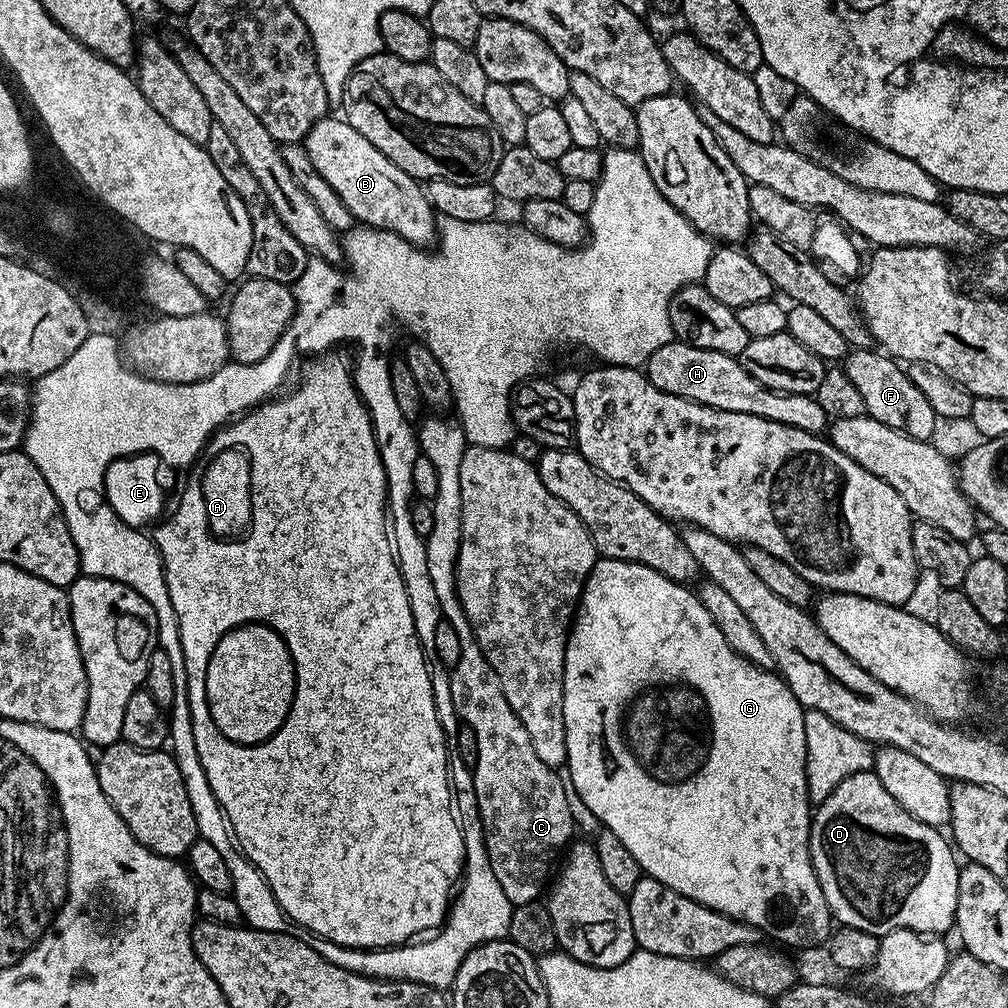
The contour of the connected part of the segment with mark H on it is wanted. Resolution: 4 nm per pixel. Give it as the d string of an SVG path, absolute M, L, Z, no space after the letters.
M683 342L667 344L650 354L646 375L650 383L658 386L658 390L683 400L693 400L696 404L704 404L707 408L754 414L758 418L782 422L798 430L817 434L823 433L830 424L830 417L812 396L770 390L762 386L762 382L750 378L737 357L714 350L702 350Z

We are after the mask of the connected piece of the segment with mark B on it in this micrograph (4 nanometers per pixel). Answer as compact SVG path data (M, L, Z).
M329 114L323 120L313 126L308 131L308 136L302 141L306 154L309 155L310 162L314 164L314 169L330 184L330 189L338 194L338 198L345 203L356 222L369 228L380 228L384 232L398 234L406 242L415 244L417 248L427 249L428 243L435 241L438 236L438 216L434 211L428 193L422 187L421 181L414 179L410 174L398 170L382 150L378 150L354 126L350 126L347 120L337 118Z

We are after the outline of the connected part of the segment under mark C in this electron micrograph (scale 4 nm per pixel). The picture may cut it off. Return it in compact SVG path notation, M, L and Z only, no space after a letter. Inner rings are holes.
M448 418L432 419L436 420L425 419L418 428L419 451L434 462L434 474L438 474L438 494L430 501L434 510L434 527L424 545L426 570L438 594L441 617L454 626L462 646L462 654L458 654L458 662L450 669L448 677L450 698L454 698L457 716L473 728L477 738L478 760L472 769L472 777L474 790L478 794L478 810L490 867L494 869L498 883L512 905L530 904L539 901L545 891L549 879L548 864L555 865L562 849L573 839L574 821L568 788L561 773L538 758L534 745L530 743L530 734L526 734L526 726L522 726L522 722L518 722L518 714L510 710L510 702L506 702L506 694L502 694L502 682L498 682L494 666L486 662L486 654L478 646L474 630L462 610L456 589L456 563L462 538L460 471L466 441L458 425L444 420Z

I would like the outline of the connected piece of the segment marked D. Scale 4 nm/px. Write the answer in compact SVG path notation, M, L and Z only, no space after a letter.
M875 771L859 772L842 782L812 813L812 829L808 849L814 874L826 894L833 917L845 928L866 930L882 937L899 928L909 928L925 934L944 934L956 922L958 878L961 865L947 835L940 828L931 828L914 818L882 786Z

